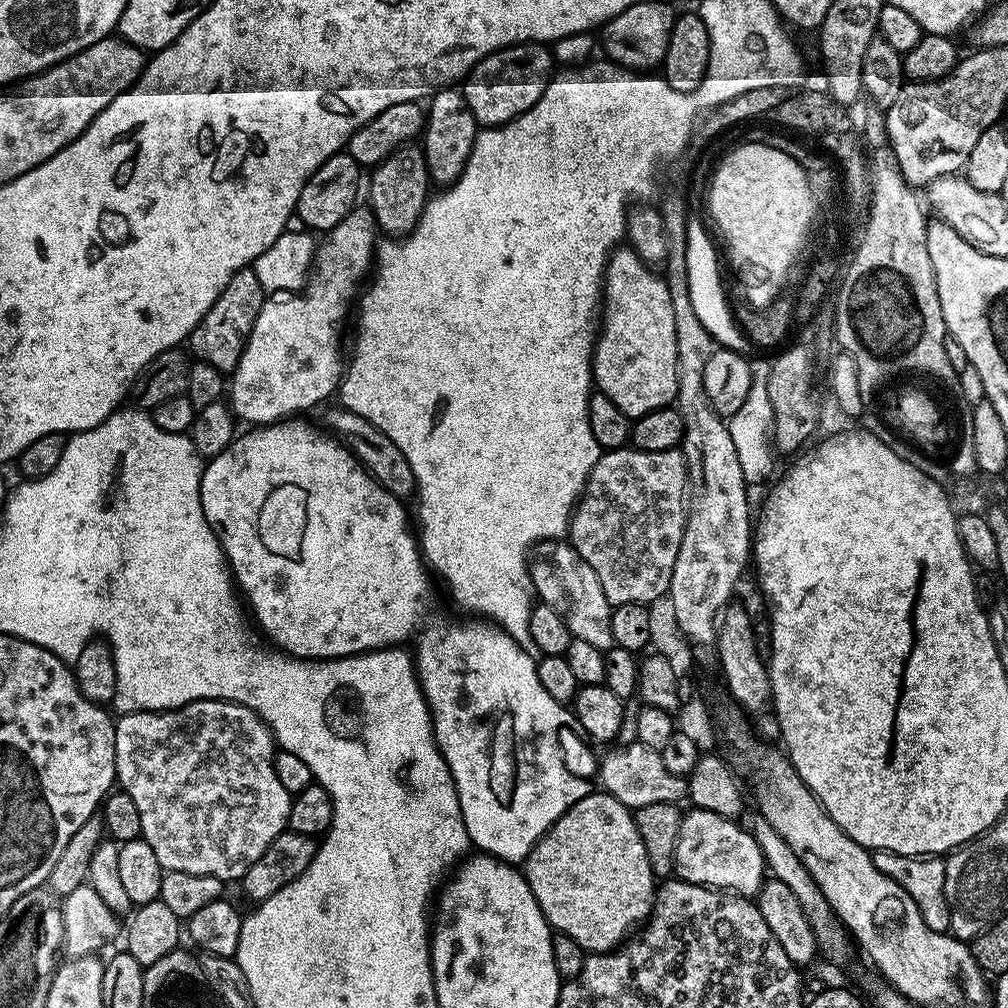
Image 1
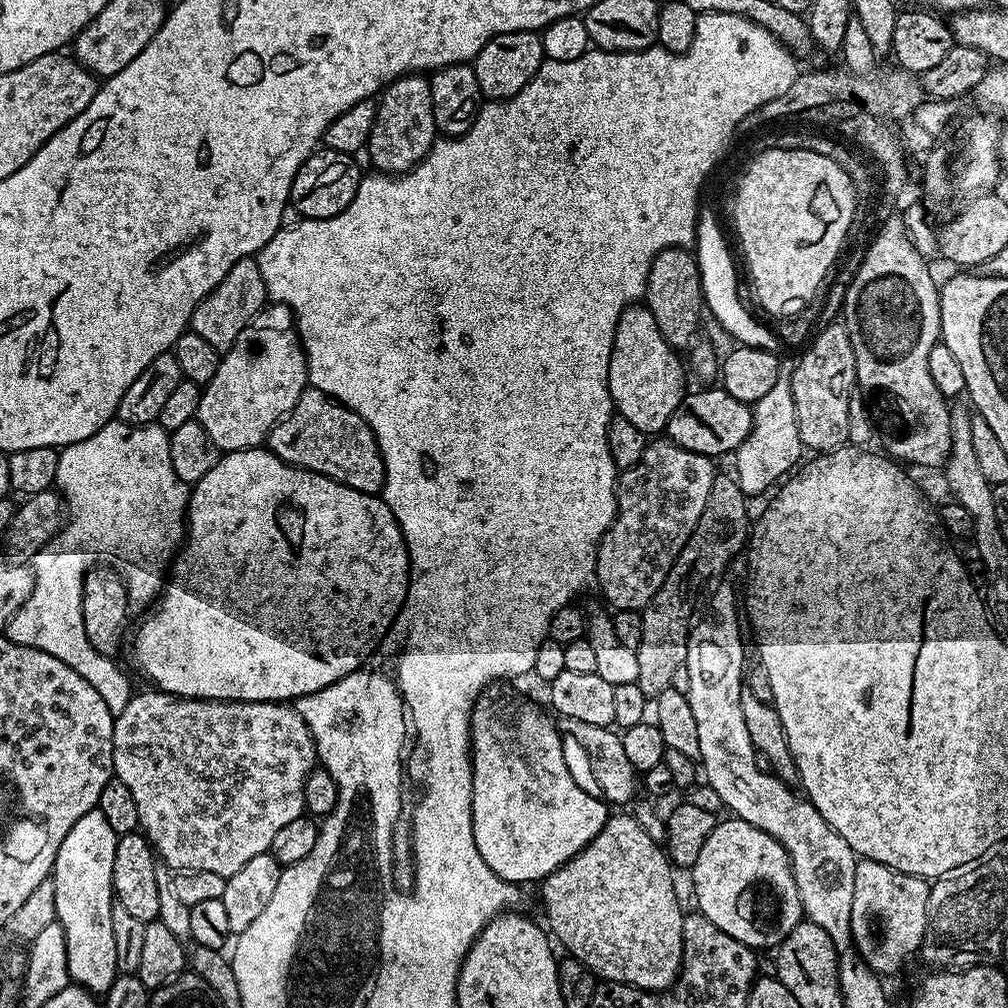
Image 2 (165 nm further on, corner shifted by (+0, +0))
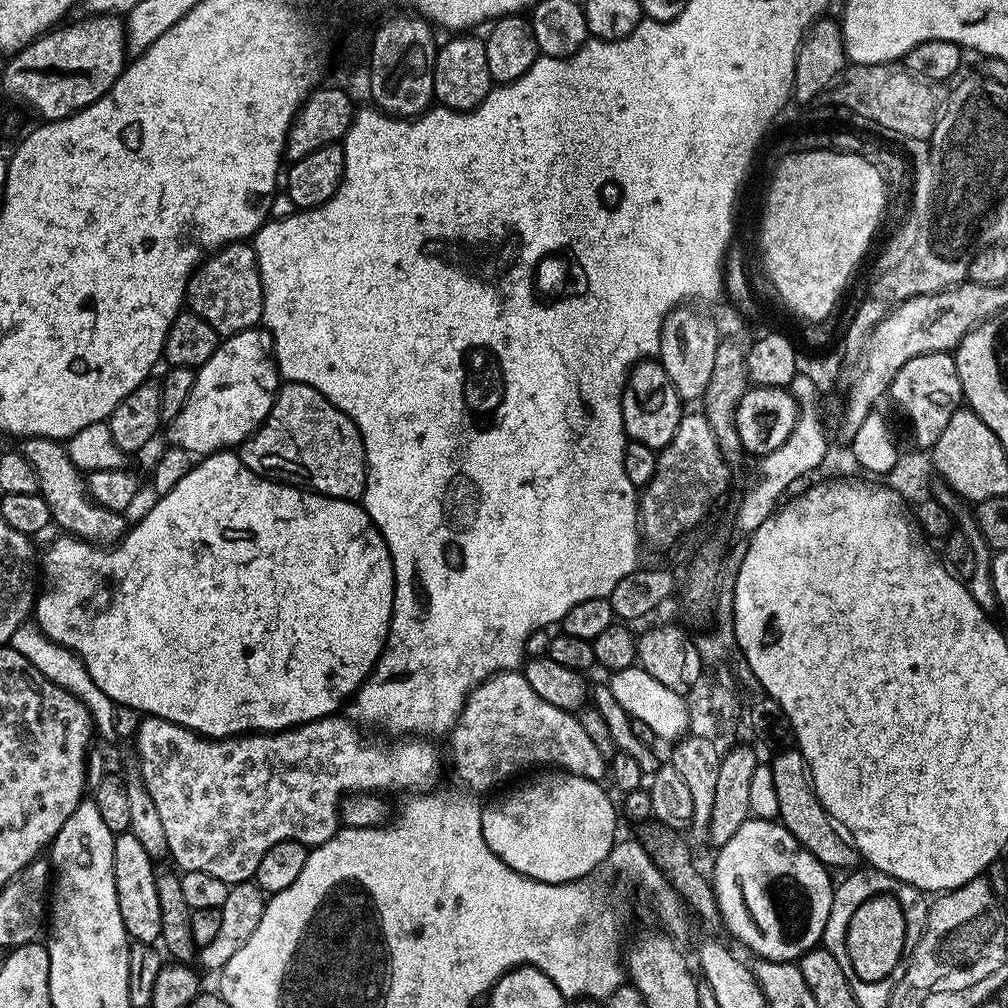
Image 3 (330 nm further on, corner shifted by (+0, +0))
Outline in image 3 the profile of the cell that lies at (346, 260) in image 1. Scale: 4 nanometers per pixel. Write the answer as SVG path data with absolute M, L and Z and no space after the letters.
M263 327L247 328L238 334L221 339L214 354L210 354L207 362L196 369L194 390L190 390L186 406L182 406L178 418L174 418L167 425L167 443L173 448L191 452L196 458L210 456L213 452L235 449L249 439L270 414L270 406L280 390L281 383L282 377L274 359L272 335Z

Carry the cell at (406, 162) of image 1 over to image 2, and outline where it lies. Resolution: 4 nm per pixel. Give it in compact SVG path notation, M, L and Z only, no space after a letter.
M413 74L386 85L383 92L379 93L374 126L366 145L366 152L372 155L372 164L376 167L373 169L380 174L409 172L414 165L422 163L437 139L429 77Z

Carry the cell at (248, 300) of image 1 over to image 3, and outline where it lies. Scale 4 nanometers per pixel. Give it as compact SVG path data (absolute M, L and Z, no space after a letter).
M237 242L211 253L188 280L186 304L224 338L257 327L264 314L264 287L255 247Z

